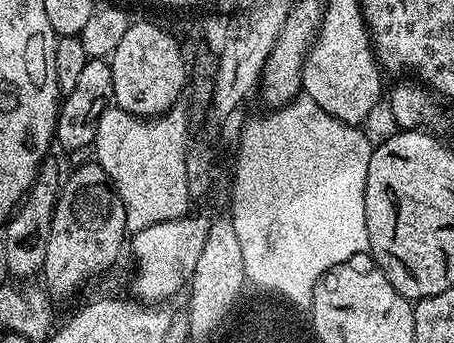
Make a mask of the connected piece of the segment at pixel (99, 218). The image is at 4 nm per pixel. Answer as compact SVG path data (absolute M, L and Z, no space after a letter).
M99 164L80 166L72 175L63 179L60 187L60 199L56 202L56 211L50 224L50 244L46 244L46 260L42 271L43 285L53 299L72 298L95 274L108 270L116 262L120 249L125 249L126 235L129 233L126 224L126 208L118 192L108 181L106 172Z

